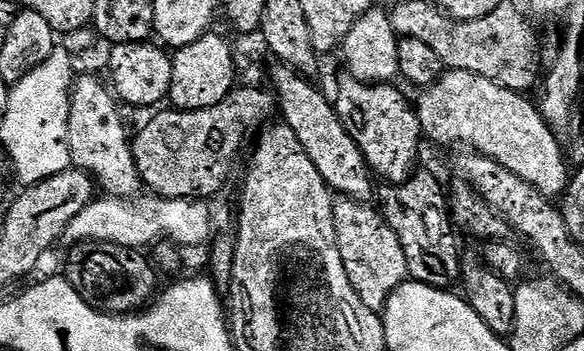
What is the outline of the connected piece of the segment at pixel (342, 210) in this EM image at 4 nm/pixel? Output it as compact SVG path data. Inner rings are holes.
M350 198L336 199L331 206L335 223L334 244L339 248L337 260L346 273L346 283L350 291L351 288L355 291L354 299L359 299L358 303L366 311L379 314L387 307L387 299L404 284L409 275L405 250L402 249L397 234L373 208Z

